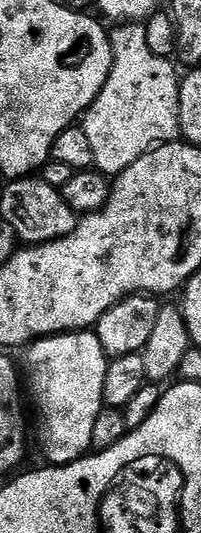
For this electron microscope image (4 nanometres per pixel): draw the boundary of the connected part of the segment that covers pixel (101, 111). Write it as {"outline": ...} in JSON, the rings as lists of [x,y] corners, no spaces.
{"outline":[[[137,21],[114,26],[109,40],[113,46],[111,73],[95,101],[83,116],[83,128],[94,154],[93,167],[106,177],[121,175],[135,165],[139,157],[153,151],[163,143],[176,143],[181,139],[179,129],[179,71],[173,68],[172,58],[164,59],[147,49],[147,29]]]}

